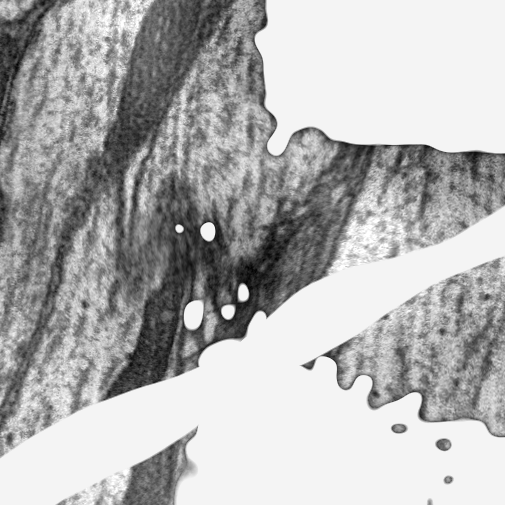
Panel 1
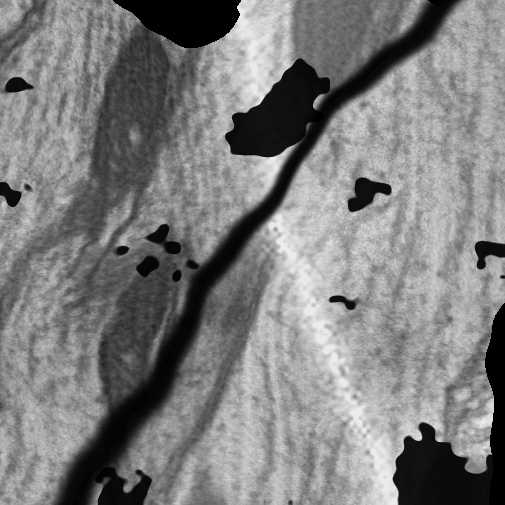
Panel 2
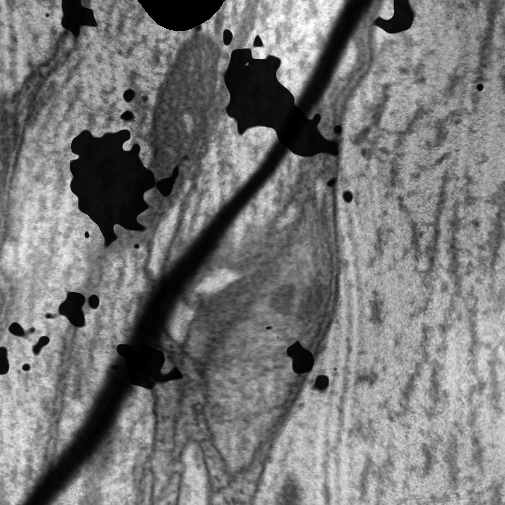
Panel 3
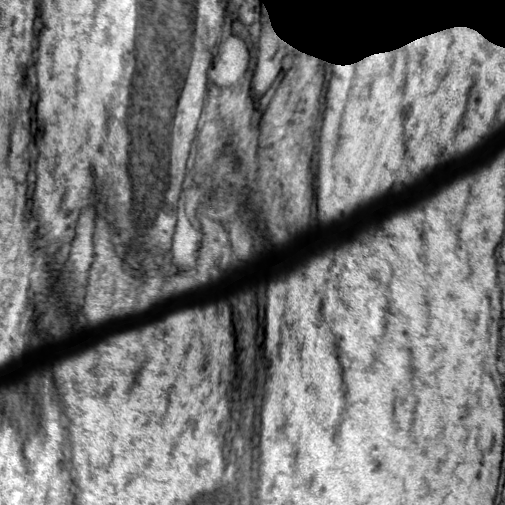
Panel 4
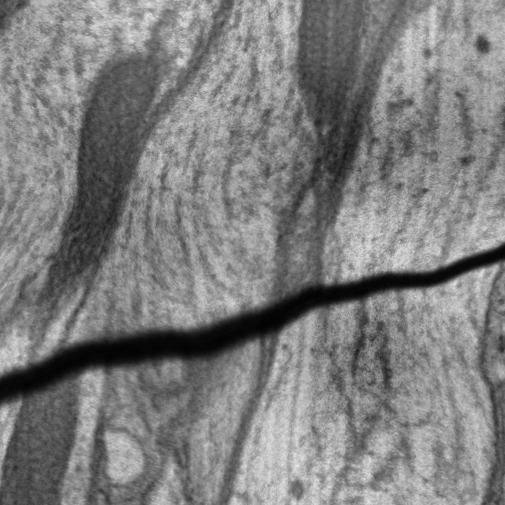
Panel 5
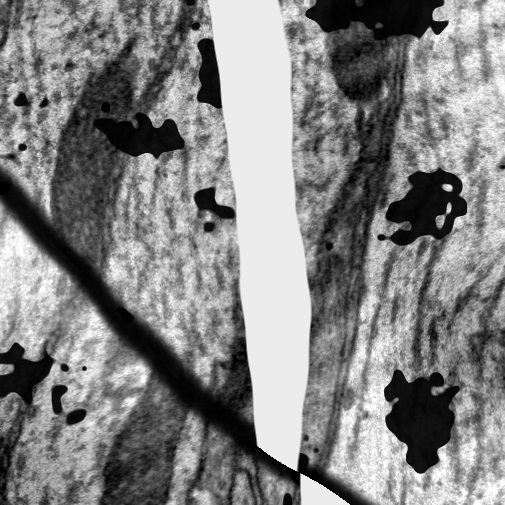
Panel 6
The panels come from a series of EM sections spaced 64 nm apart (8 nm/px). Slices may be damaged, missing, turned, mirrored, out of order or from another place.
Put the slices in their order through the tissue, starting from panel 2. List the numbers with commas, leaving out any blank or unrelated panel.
2, 3, 1, 6, 4, 5

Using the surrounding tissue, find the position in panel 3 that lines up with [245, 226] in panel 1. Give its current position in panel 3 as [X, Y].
[243, 238]

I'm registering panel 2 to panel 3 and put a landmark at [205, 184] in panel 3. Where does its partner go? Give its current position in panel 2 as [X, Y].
[150, 212]

